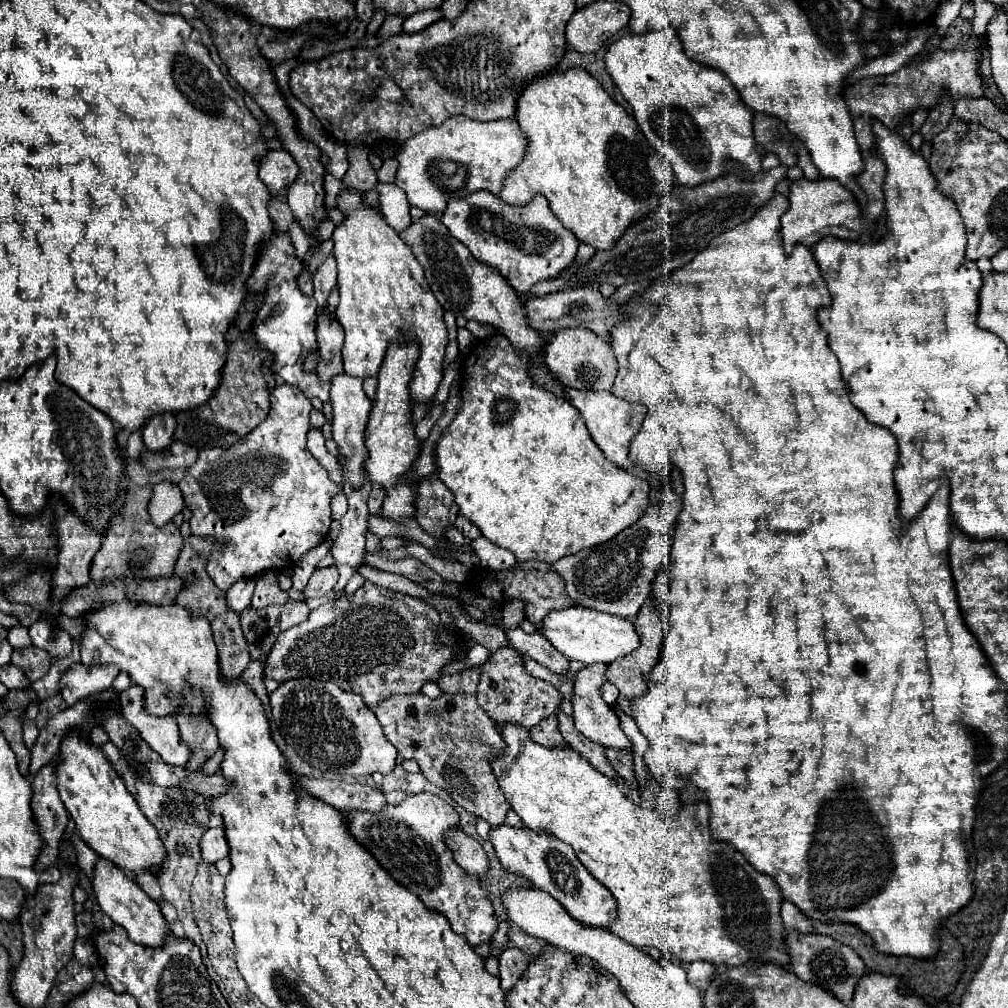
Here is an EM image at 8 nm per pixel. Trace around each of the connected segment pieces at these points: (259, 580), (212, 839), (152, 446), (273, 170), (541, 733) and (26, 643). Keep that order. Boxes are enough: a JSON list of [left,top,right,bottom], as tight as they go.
[[252,569,288,609],[200,827,228,863],[142,413,176,451],[258,149,298,191],[530,715,564,747],[8,625,32,649]]

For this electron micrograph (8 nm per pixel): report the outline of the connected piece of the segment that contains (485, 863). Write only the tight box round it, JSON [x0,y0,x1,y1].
[444,827,490,879]

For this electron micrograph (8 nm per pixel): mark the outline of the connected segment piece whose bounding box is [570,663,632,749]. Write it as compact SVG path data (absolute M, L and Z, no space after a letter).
M592 663L588 667L584 667L580 673L574 675L574 695L572 695L572 717L576 723L576 729L586 735L588 739L604 745L604 747L616 747L616 749L630 749L632 743L628 741L628 737L620 731L620 721L614 713L614 709L610 705L604 703L602 699L602 685L606 683L606 665L598 665Z

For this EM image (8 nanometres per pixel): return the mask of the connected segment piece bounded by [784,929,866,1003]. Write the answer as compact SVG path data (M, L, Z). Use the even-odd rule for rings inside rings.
M796 929L786 931L784 945L786 945L786 953L790 957L790 967L802 981L818 983L824 989L832 991L840 1001L850 1003L860 975L866 973L866 965L862 963L860 955L852 947L846 947L846 945L838 943L836 939L830 939L828 935L800 933Z

